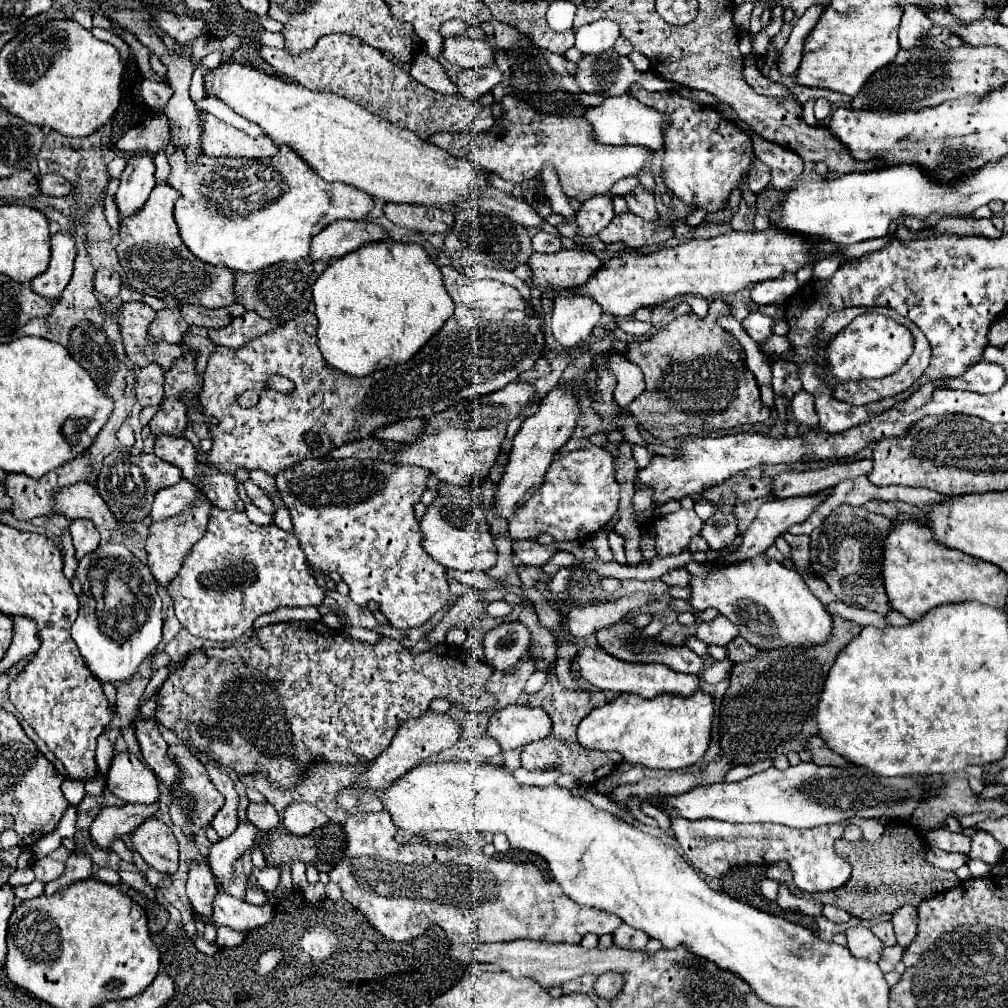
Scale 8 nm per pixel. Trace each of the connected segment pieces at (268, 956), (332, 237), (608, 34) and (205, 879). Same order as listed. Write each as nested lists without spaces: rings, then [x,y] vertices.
[[[271,949],[260,956],[258,961],[258,975],[268,975],[276,969],[276,965],[283,959],[283,952],[279,949]]]
[[[334,221],[310,241],[312,261],[338,259],[364,243],[386,239],[386,233],[368,221]]]
[[[600,19],[596,23],[588,23],[580,29],[576,29],[574,47],[582,53],[598,55],[606,49],[612,49],[618,37],[620,37],[618,25],[614,25],[614,21],[610,21],[610,19]]]
[[[198,863],[190,865],[186,893],[188,893],[188,899],[190,899],[192,907],[196,909],[196,913],[204,919],[210,919],[214,913],[212,903],[214,903],[218,889],[216,889],[216,881],[214,881],[212,871],[206,865],[198,865]]]

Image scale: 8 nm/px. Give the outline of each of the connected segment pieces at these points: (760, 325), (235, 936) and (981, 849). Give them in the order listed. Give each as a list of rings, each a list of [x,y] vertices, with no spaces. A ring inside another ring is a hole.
[[[750,313],[744,321],[742,321],[742,327],[746,329],[746,333],[756,341],[756,343],[766,343],[766,339],[772,335],[772,325],[774,325],[774,319],[768,317],[768,315],[762,315],[762,313]]]
[[[219,926],[216,943],[220,948],[234,948],[242,944],[246,937],[246,932],[235,931],[229,927]]]
[[[980,831],[972,837],[972,851],[970,851],[970,859],[980,859],[984,863],[988,863],[990,867],[998,865],[1002,861],[1004,849],[994,841],[994,837],[986,831]]]

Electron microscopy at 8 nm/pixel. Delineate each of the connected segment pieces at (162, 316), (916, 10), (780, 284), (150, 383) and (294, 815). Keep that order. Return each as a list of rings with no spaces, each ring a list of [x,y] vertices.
[[[180,307],[162,309],[158,311],[156,319],[148,327],[148,335],[154,341],[168,341],[168,343],[180,343],[182,335],[186,333],[188,325],[180,317]]]
[[[906,3],[902,23],[900,23],[900,31],[898,31],[900,47],[902,49],[918,47],[928,37],[932,27],[934,27],[932,21],[928,19],[928,15],[924,11],[920,11],[920,7]]]
[[[790,275],[790,277],[778,277],[754,285],[750,297],[758,305],[770,305],[770,303],[782,305],[794,295],[794,291],[798,291],[798,281],[796,275]]]
[[[148,363],[136,377],[136,399],[142,407],[160,405],[164,397],[164,371],[158,363]]]
[[[294,803],[284,809],[284,825],[294,835],[310,835],[328,821],[330,819],[320,809],[308,803]]]

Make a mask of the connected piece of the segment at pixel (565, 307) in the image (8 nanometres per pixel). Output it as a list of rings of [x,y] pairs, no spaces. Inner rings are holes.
[[[560,291],[554,303],[550,329],[562,349],[574,349],[590,337],[592,329],[600,323],[602,309],[578,291]]]

